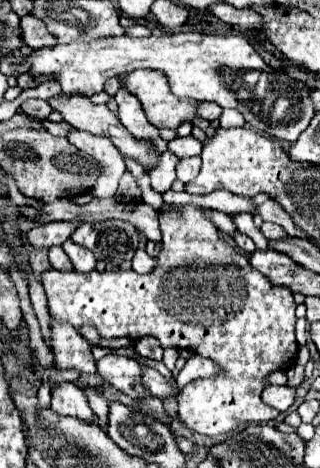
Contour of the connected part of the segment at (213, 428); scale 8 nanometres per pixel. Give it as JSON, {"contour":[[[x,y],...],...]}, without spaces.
{"contour":[[[183,205],[161,215],[163,251],[157,257],[153,273],[139,275],[135,271],[117,273],[77,273],[77,271],[57,271],[47,269],[41,275],[41,283],[47,293],[49,313],[57,321],[71,323],[79,329],[83,323],[91,321],[101,337],[129,337],[133,341],[153,335],[161,341],[161,347],[189,349],[203,357],[209,357],[221,367],[221,375],[211,379],[195,380],[181,389],[179,397],[179,417],[195,433],[215,437],[219,433],[229,433],[241,423],[263,423],[279,417],[279,411],[261,401],[263,389],[269,385],[265,379],[273,371],[281,371],[287,361],[297,355],[295,341],[295,307],[293,293],[287,287],[273,285],[263,273],[255,271],[247,257],[239,255],[221,237],[219,229],[203,215],[199,207]]]}

